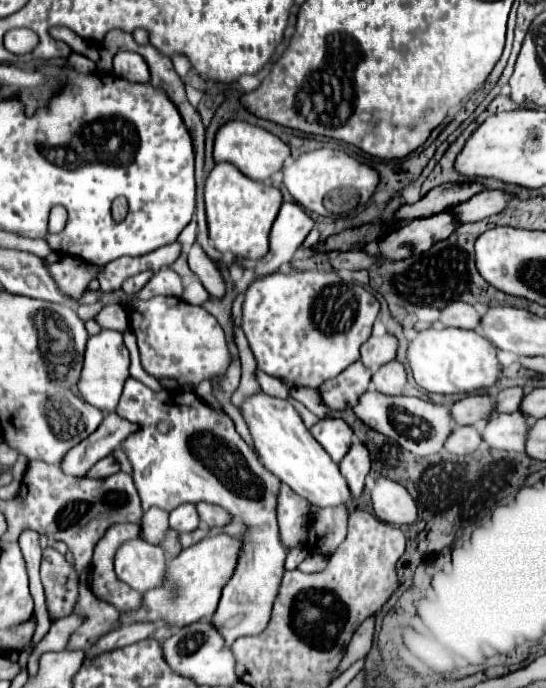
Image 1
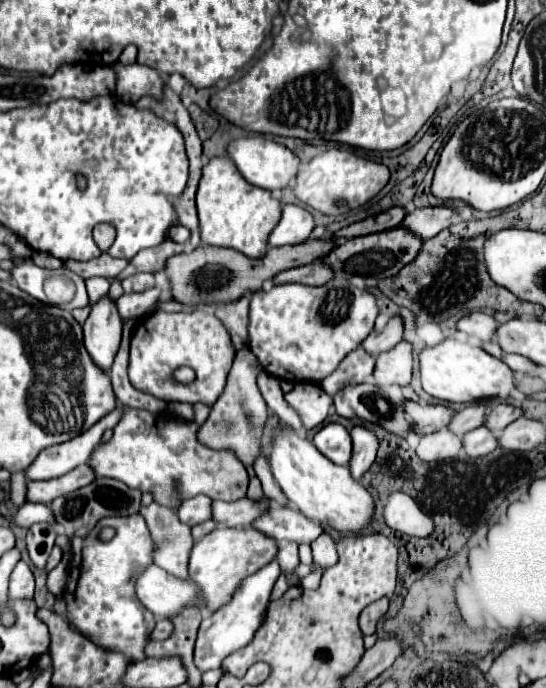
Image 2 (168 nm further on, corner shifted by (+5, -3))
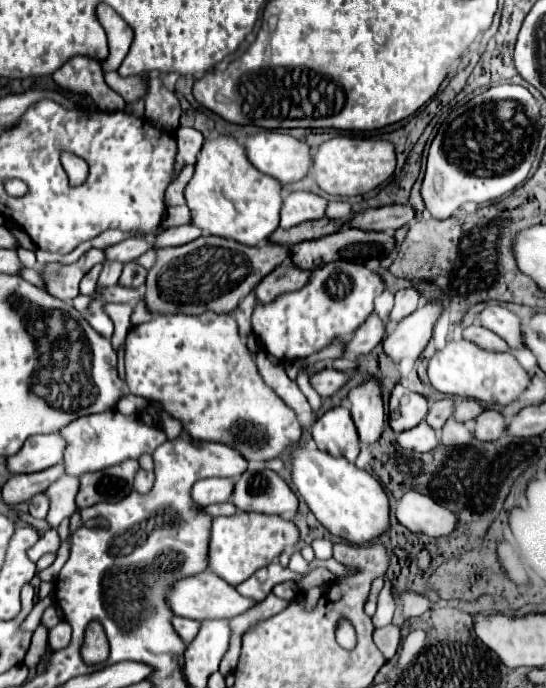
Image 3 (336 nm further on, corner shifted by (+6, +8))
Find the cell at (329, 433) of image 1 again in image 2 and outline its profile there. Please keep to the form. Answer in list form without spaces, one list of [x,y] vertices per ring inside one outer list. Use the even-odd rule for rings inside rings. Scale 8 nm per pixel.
[[[328,423],[314,435],[316,449],[336,465],[348,465],[352,457],[352,439],[344,425]]]

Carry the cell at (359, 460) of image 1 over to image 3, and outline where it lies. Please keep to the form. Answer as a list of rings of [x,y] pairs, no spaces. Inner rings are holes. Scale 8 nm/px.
[[[367,380],[365,384],[353,388],[347,396],[349,412],[357,426],[359,440],[363,446],[377,442],[383,434],[385,414],[381,402],[381,390],[377,380]]]

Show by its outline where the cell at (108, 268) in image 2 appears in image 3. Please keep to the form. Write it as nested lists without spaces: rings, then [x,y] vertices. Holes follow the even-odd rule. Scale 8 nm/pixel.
[[[133,236],[133,238],[127,238],[115,246],[109,246],[105,248],[105,258],[107,260],[117,260],[117,262],[131,262],[135,258],[139,258],[141,254],[145,254],[147,250],[151,248],[151,244],[145,240],[145,238],[139,238],[139,236]]]

